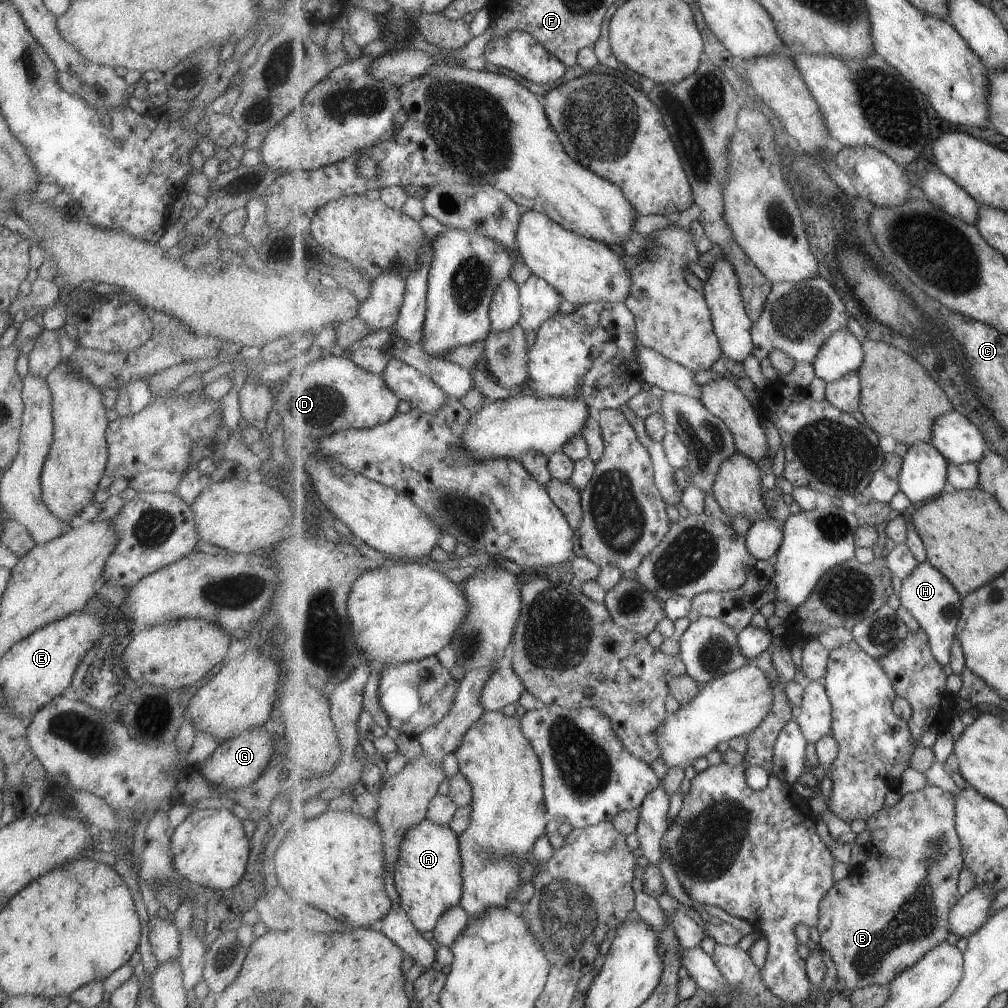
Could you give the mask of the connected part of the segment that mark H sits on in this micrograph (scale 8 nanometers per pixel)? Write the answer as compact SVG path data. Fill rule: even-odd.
M929 561L922 562L902 583L898 597L901 606L906 608L929 635L933 654L937 660L945 666L950 664L953 644L956 643L956 632L960 623L960 612L964 607L964 599L955 585L945 576L945 573L937 570Z

